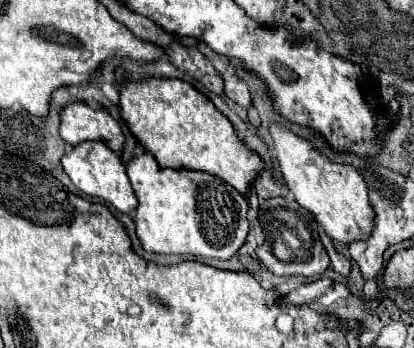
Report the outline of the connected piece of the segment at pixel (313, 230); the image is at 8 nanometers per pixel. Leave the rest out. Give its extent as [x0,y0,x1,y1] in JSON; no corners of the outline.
[251,197,329,277]

